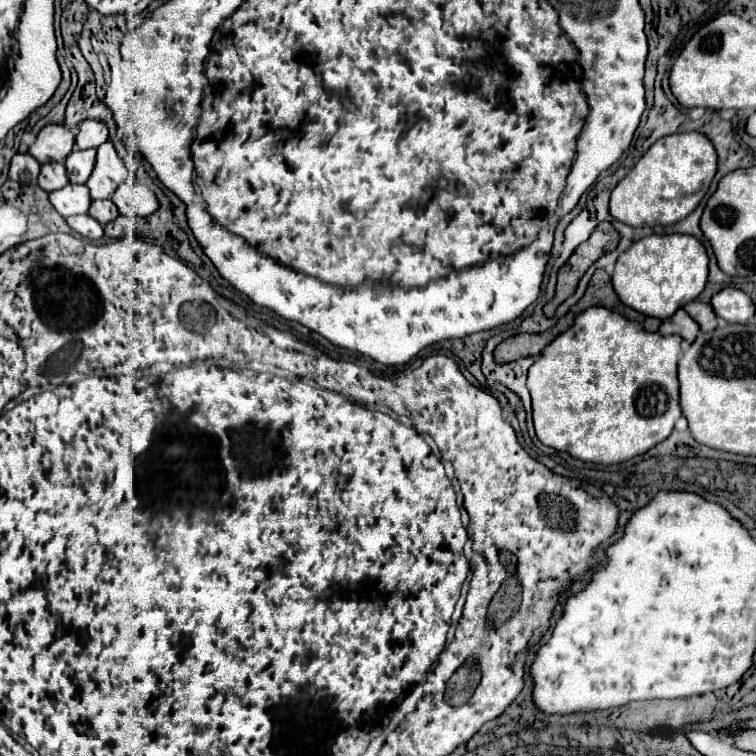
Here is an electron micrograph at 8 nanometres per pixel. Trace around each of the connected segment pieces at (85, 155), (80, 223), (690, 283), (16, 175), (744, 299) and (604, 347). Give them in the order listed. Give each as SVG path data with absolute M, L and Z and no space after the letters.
M96 149L72 151L66 159L66 169L68 169L70 183L84 185L88 181L88 175L92 175L94 165L96 165Z
M74 215L74 217L68 217L66 221L82 237L88 237L88 239L102 239L104 237L104 227L90 215Z
M650 235L636 241L618 257L612 285L624 305L650 317L668 319L704 291L708 263L706 247L692 235Z
M18 153L18 155L14 155L14 159L10 163L10 179L18 181L18 183L34 183L40 175L40 167L42 165L32 155Z
M724 287L720 293L712 297L712 307L718 317L728 323L748 323L754 317L752 299L736 287Z
M590 307L584 313L580 313L574 319L574 325L560 333L540 355L538 361L534 361L534 365L528 371L528 389L532 395L532 413L534 413L534 427L536 427L536 435L538 439L548 445L554 447L558 451L568 451L572 457L582 459L582 461L592 461L592 463L602 463L602 465L612 465L612 463L622 463L628 461L636 455L646 453L648 449L652 449L654 445L658 445L660 441L664 441L672 429L676 419L682 417L682 409L680 409L680 383L678 383L678 357L680 357L680 335L658 335L658 333L648 333L642 325L622 317L620 313L614 313L610 309L604 307Z

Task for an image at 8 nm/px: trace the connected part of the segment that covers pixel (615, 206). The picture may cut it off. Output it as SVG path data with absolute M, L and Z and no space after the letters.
M676 133L658 139L636 163L636 167L614 187L610 215L632 227L672 225L684 219L706 195L716 175L716 149L706 135Z

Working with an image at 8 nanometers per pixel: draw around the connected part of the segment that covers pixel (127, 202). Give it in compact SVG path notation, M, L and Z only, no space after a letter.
M130 177L114 191L112 203L126 217L148 217L158 209L156 195L146 185L142 185L136 177Z

